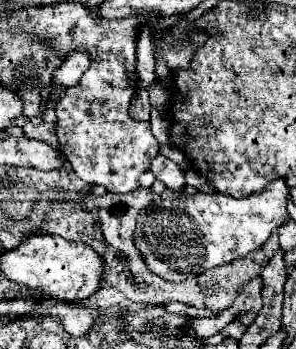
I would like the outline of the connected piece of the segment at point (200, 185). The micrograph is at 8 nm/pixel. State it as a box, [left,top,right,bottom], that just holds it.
[184,169,216,193]

